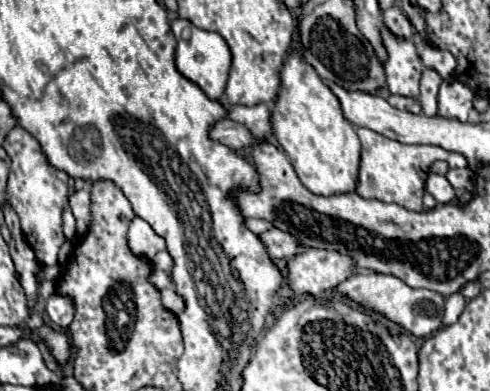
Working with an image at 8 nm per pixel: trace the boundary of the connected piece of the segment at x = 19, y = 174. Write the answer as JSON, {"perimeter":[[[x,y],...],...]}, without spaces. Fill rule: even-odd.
{"perimeter":[[[14,127],[6,135],[2,147],[12,161],[10,175],[8,175],[6,203],[18,213],[24,237],[34,249],[36,259],[42,265],[56,265],[60,245],[64,243],[62,211],[68,205],[68,175],[54,169],[46,161],[38,141],[30,133],[26,133],[22,127]]]}

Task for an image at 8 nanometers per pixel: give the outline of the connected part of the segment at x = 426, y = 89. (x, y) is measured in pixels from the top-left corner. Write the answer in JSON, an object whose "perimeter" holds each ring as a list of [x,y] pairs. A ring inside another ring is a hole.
{"perimeter":[[[424,69],[420,79],[420,103],[424,109],[424,115],[436,115],[436,95],[438,87],[442,83],[442,77],[434,69]]]}

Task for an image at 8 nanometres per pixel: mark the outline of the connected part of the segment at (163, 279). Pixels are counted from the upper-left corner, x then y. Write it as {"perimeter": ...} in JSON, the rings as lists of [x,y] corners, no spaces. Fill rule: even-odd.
{"perimeter":[[[152,269],[148,279],[150,279],[150,283],[152,283],[156,289],[164,289],[164,287],[170,287],[170,277],[168,277],[168,273],[164,273],[164,271]]]}

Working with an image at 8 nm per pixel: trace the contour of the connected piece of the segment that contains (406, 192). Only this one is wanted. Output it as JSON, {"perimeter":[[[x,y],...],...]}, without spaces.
{"perimeter":[[[356,129],[362,141],[362,157],[360,157],[360,171],[358,171],[358,185],[356,193],[364,199],[378,199],[386,203],[398,203],[410,211],[422,211],[422,195],[424,183],[430,171],[430,165],[436,159],[444,159],[450,167],[466,167],[466,159],[458,157],[458,153],[446,153],[444,149],[432,145],[404,145],[382,137],[370,129]]]}

